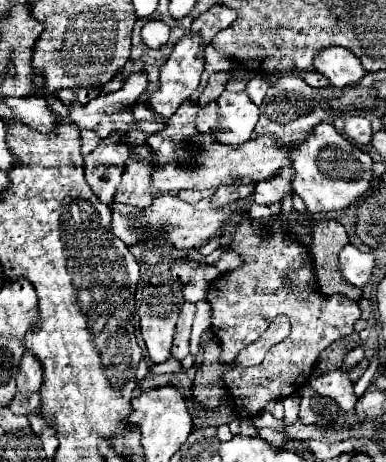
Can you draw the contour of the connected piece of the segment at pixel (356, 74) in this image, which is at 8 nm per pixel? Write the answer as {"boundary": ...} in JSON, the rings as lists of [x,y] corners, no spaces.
{"boundary":[[[327,47],[315,57],[315,69],[325,75],[335,87],[347,87],[365,77],[365,69],[347,47]]]}

